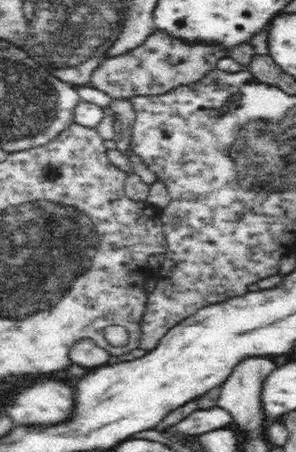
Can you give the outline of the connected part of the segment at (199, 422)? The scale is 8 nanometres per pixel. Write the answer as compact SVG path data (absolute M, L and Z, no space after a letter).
M220 406L209 409L198 409L189 414L177 425L168 427L164 432L169 434L185 434L186 436L198 436L204 432L210 432L222 427L232 427L232 415Z

